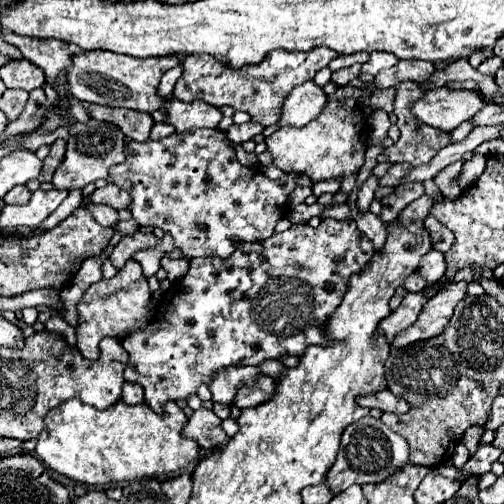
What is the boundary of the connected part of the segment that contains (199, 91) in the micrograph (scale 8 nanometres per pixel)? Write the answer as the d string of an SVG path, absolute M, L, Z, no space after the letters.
M319 46L309 52L285 52L285 50L275 50L269 56L263 58L261 64L245 66L245 68L229 68L215 60L209 54L193 54L185 56L183 64L183 76L179 78L173 96L191 102L191 100L203 100L211 106L231 106L233 110L243 110L251 114L251 118L263 126L277 124L281 118L281 106L285 96L297 86L303 84L305 80L313 80L315 72L325 68L333 58L339 54Z

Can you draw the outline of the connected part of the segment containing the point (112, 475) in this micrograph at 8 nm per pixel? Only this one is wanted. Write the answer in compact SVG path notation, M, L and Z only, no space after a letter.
M67 400L45 416L45 428L41 430L41 436L37 436L35 452L51 470L83 484L109 484L117 480L141 480L161 474L179 474L199 454L197 442L181 434L185 422L185 412L173 400L165 404L161 414L153 412L147 404L125 406L123 400L119 400L107 410L97 410L93 406L83 404L81 400Z

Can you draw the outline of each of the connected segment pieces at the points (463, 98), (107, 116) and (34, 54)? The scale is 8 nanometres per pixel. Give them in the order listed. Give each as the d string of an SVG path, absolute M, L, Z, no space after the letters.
M433 88L413 102L413 114L423 122L441 132L455 130L461 122L473 118L481 108L483 100L475 90L449 90Z
M85 104L85 108L91 118L117 124L129 140L135 140L135 142L149 140L149 132L153 126L153 118L149 114L137 112L137 110L127 110L127 108L97 106L97 104Z
M13 32L3 34L3 38L15 48L19 48L23 58L43 68L47 80L53 80L61 70L65 70L71 64L71 56L75 52L69 44L61 40L39 40L39 38L17 36Z

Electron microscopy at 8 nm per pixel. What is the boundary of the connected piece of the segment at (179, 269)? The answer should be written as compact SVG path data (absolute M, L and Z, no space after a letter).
M163 258L163 260L161 260L161 266L167 270L169 280L173 282L173 280L181 278L181 276L187 272L189 260L185 260L185 258L181 258L181 260L169 260L169 258Z

